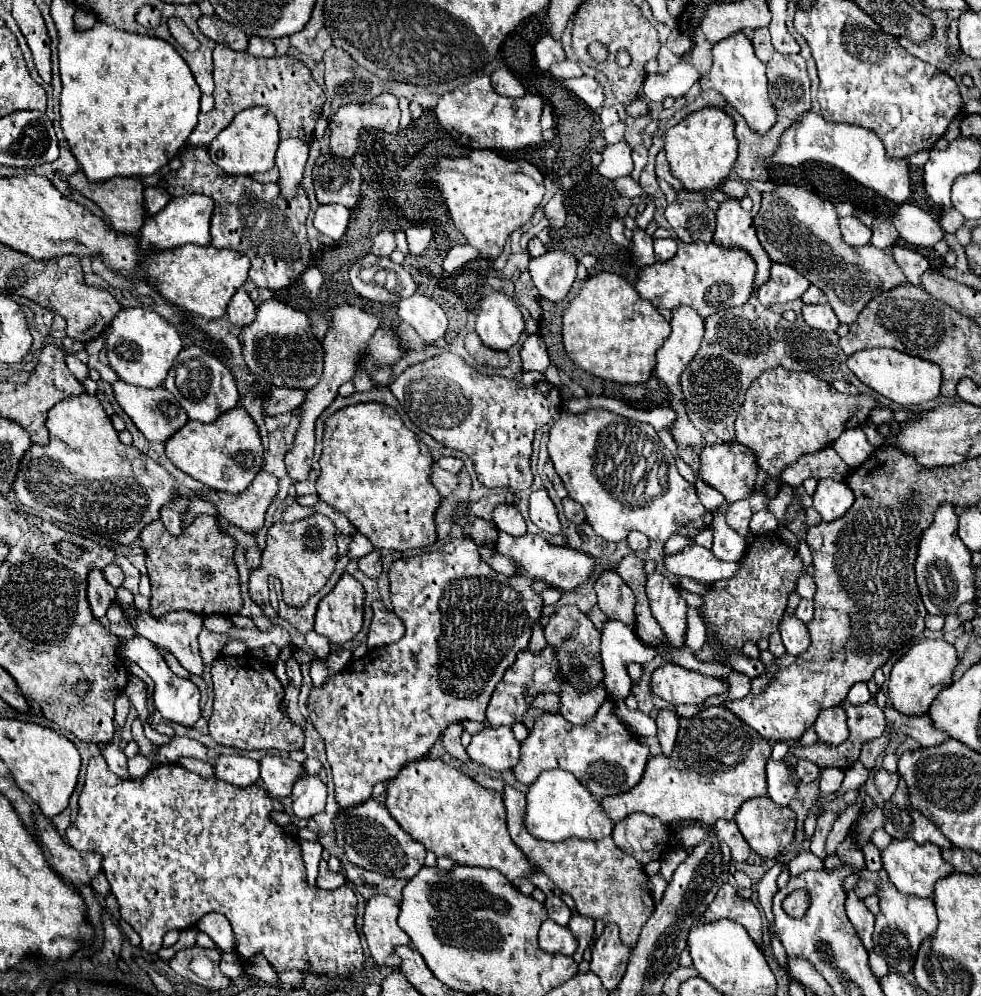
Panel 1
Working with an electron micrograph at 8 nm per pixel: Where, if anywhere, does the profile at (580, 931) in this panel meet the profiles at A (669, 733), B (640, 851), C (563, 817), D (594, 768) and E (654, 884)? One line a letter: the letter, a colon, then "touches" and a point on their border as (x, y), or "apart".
A: apart
B: apart
C: apart
D: apart
E: apart

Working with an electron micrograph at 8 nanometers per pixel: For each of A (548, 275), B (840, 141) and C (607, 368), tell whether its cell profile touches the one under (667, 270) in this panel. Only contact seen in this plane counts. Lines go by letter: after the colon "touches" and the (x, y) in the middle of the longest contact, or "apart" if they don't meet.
A: apart
B: apart
C: touches (644, 297)

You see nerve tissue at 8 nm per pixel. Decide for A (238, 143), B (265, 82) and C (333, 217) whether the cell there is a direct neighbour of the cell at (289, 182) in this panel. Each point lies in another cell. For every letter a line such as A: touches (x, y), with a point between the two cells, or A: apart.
A: touches (276, 151)
B: touches (297, 139)
C: apart

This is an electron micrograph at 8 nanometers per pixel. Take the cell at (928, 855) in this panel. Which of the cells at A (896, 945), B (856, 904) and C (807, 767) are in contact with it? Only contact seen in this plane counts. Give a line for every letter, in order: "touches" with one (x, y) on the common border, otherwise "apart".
A: touches (899, 890)
B: apart
C: apart

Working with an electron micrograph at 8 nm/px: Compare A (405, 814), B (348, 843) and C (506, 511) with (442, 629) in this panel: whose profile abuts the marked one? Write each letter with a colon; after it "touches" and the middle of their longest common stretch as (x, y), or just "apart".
A: touches (404, 767)
B: touches (355, 806)
C: touches (511, 534)

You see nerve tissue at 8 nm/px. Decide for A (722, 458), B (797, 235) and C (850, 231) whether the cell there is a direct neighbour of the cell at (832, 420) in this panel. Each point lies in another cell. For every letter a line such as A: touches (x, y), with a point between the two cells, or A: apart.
A: touches (751, 449)
B: apart
C: apart

